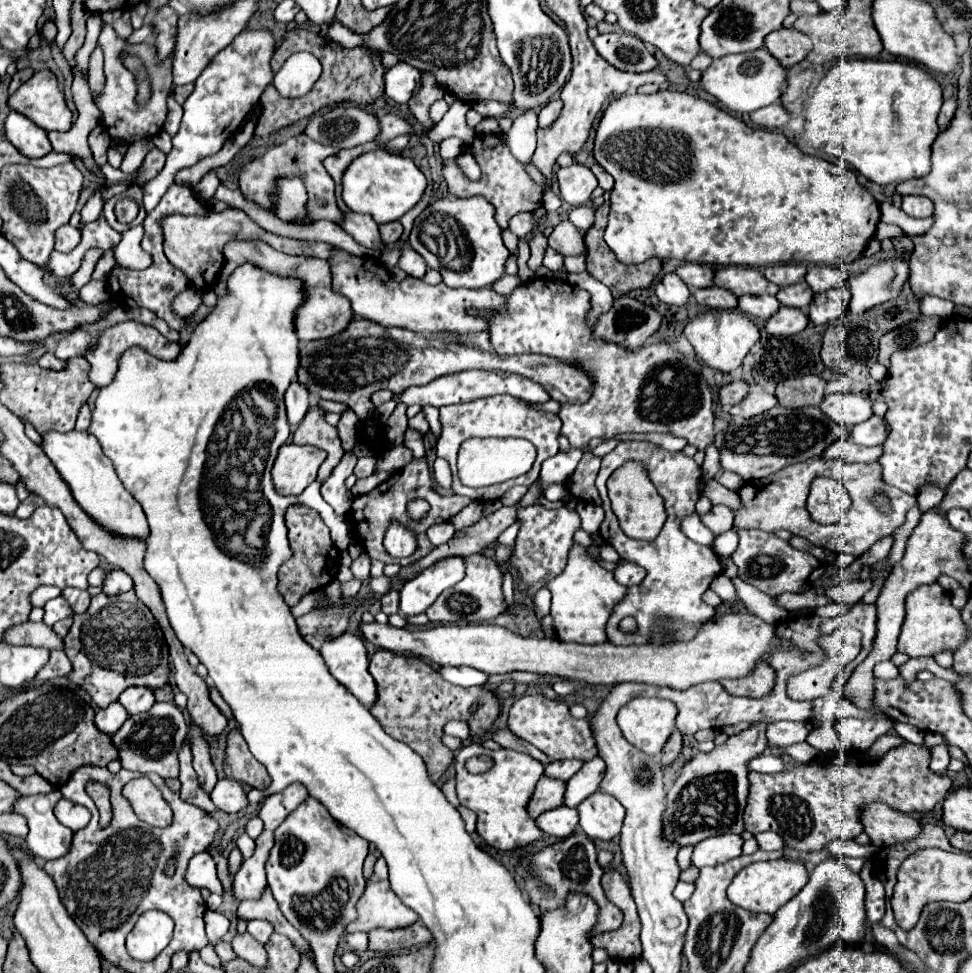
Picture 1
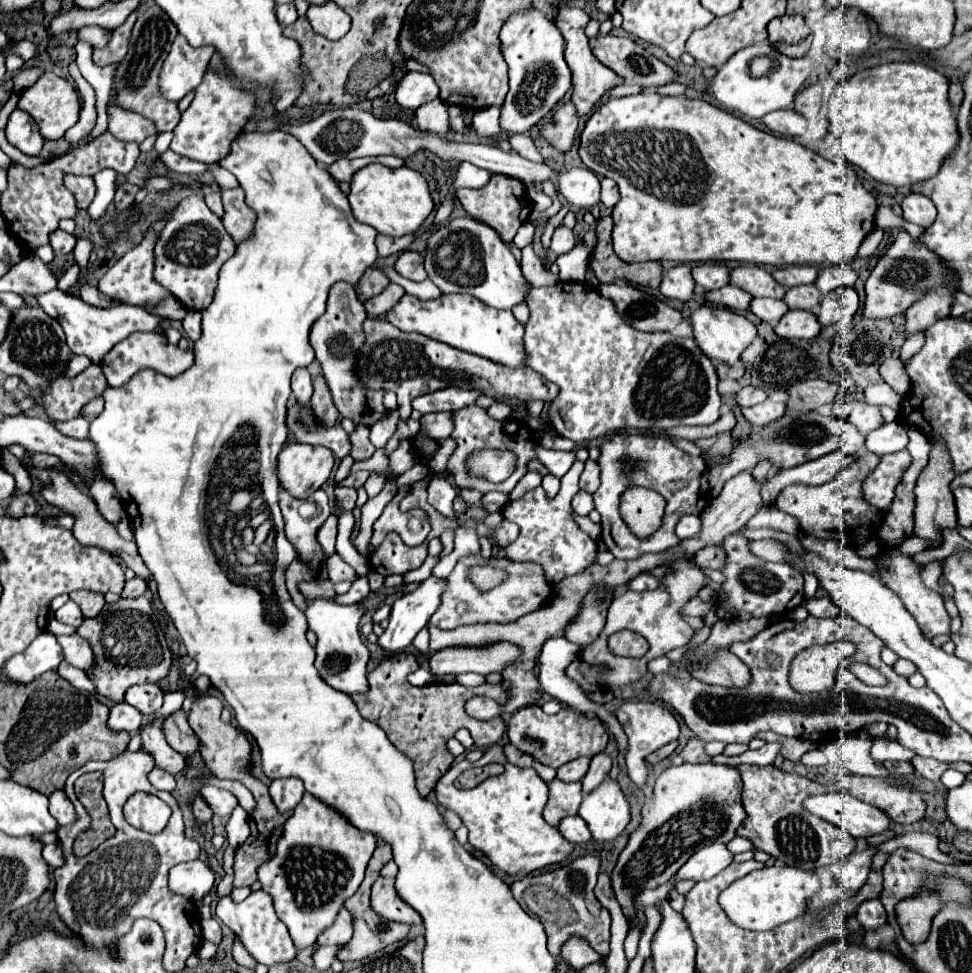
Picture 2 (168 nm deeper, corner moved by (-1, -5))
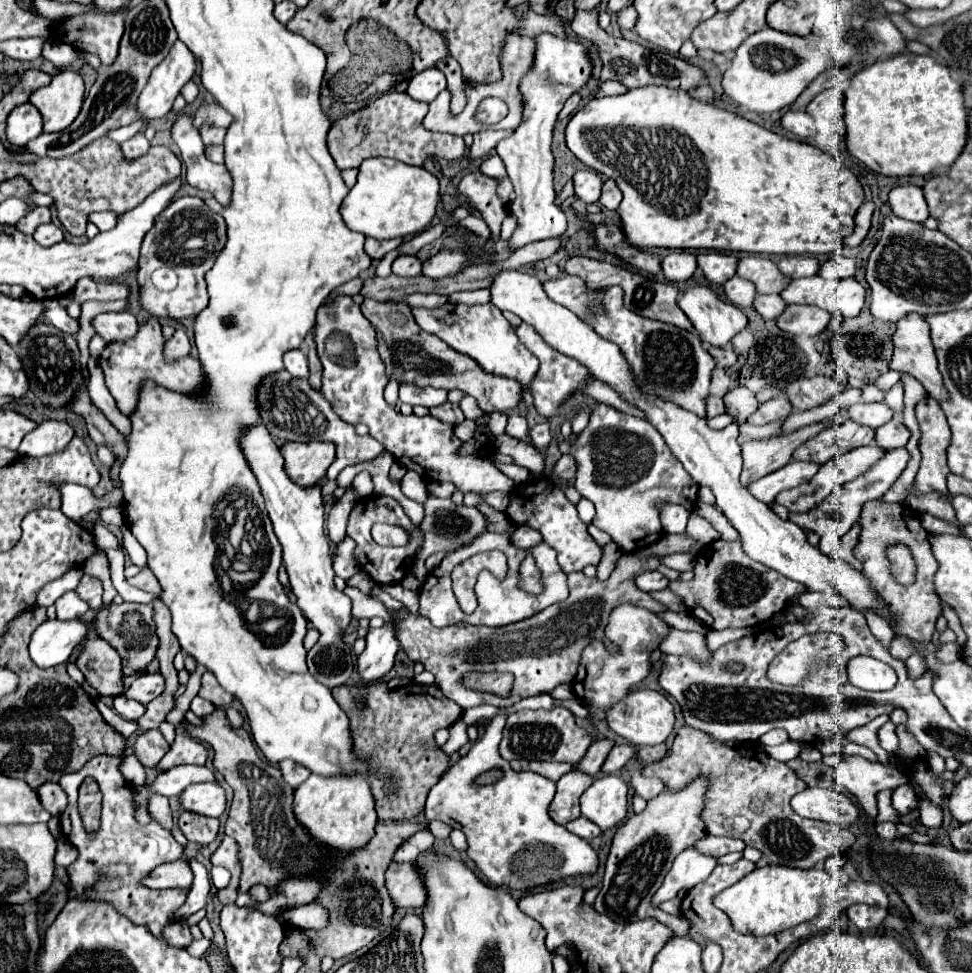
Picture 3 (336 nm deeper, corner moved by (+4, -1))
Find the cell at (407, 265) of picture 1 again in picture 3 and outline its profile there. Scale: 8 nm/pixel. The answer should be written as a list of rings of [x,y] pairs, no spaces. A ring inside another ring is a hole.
[[[400,255],[392,263],[392,273],[400,275],[400,277],[416,277],[422,273],[422,263],[414,255]]]

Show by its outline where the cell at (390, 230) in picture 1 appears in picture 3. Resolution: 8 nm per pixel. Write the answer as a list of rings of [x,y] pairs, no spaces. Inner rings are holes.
[[[368,237],[368,239],[366,239],[364,249],[366,249],[366,253],[368,253],[372,259],[382,259],[388,251],[396,249],[400,243],[402,243],[402,239],[392,239],[392,241],[376,241],[374,237]]]

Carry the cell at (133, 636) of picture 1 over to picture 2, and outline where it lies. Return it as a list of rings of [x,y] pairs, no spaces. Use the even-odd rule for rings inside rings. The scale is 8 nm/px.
[[[147,595],[137,599],[119,599],[117,603],[105,605],[97,617],[85,619],[77,633],[93,645],[93,653],[97,657],[97,667],[89,669],[87,675],[95,683],[97,693],[111,701],[119,703],[131,685],[145,681],[159,683],[171,667],[171,651],[165,631],[161,629],[159,615]]]

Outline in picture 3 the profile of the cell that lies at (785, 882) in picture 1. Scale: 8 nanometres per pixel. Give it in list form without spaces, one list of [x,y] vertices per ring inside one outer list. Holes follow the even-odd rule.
[[[784,865],[756,867],[752,873],[736,881],[736,885],[730,885],[726,891],[720,891],[714,897],[714,905],[730,917],[732,927],[738,933],[772,935],[818,915],[818,897],[824,893],[824,881],[826,871],[804,871]]]

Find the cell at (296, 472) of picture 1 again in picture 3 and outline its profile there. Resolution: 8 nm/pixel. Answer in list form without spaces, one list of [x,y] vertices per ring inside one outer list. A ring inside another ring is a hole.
[[[328,441],[310,443],[284,443],[282,445],[284,469],[292,483],[300,487],[312,487],[320,483],[326,469],[334,461],[334,445]]]

